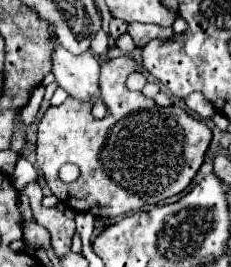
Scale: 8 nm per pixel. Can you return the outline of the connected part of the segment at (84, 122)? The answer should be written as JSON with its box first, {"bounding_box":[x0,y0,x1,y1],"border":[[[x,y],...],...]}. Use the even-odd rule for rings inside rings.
{"bounding_box":[36,57,212,217],"border":[[[118,57],[112,61],[102,61],[100,87],[102,99],[108,105],[110,117],[98,121],[92,119],[90,107],[86,103],[74,103],[66,99],[58,107],[50,107],[42,121],[38,123],[38,143],[36,143],[36,167],[46,179],[50,191],[68,207],[78,213],[90,213],[94,217],[122,217],[126,213],[144,209],[148,205],[162,203],[168,197],[182,193],[194,179],[196,171],[204,163],[212,131],[204,121],[194,119],[180,107],[158,107],[152,99],[142,93],[132,93],[126,89],[126,77],[136,69],[136,63],[130,57]],[[66,163],[76,163],[80,167],[80,177],[74,183],[64,183],[58,177],[58,171]]]}

